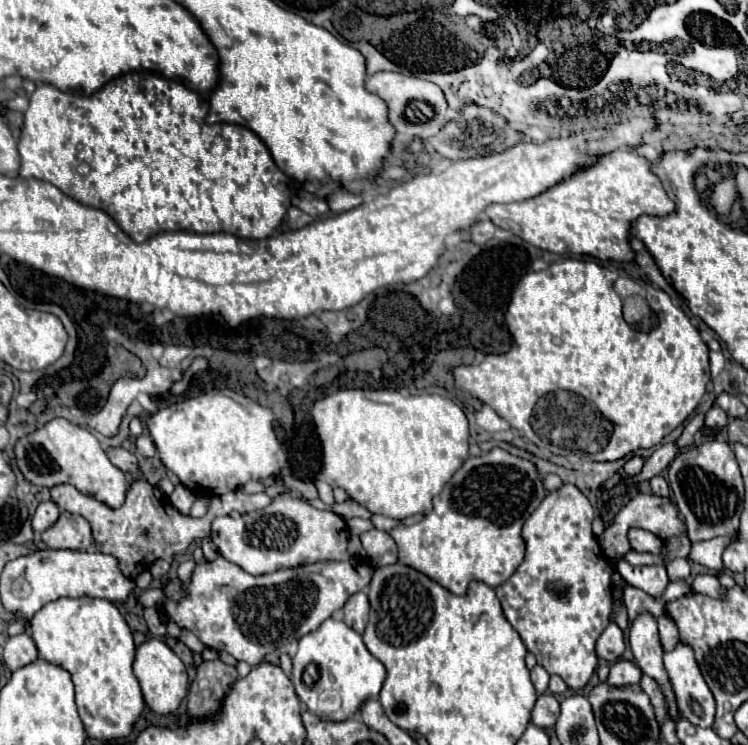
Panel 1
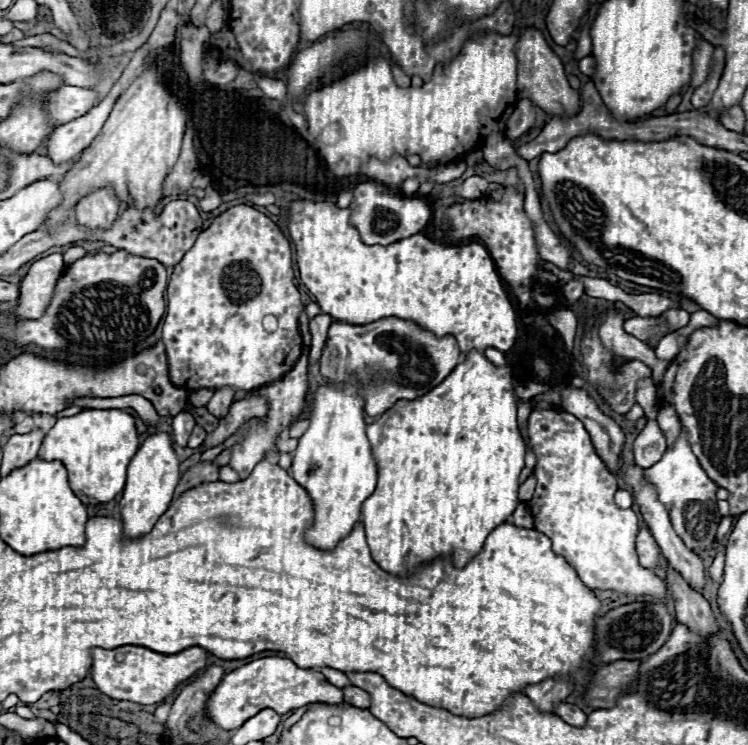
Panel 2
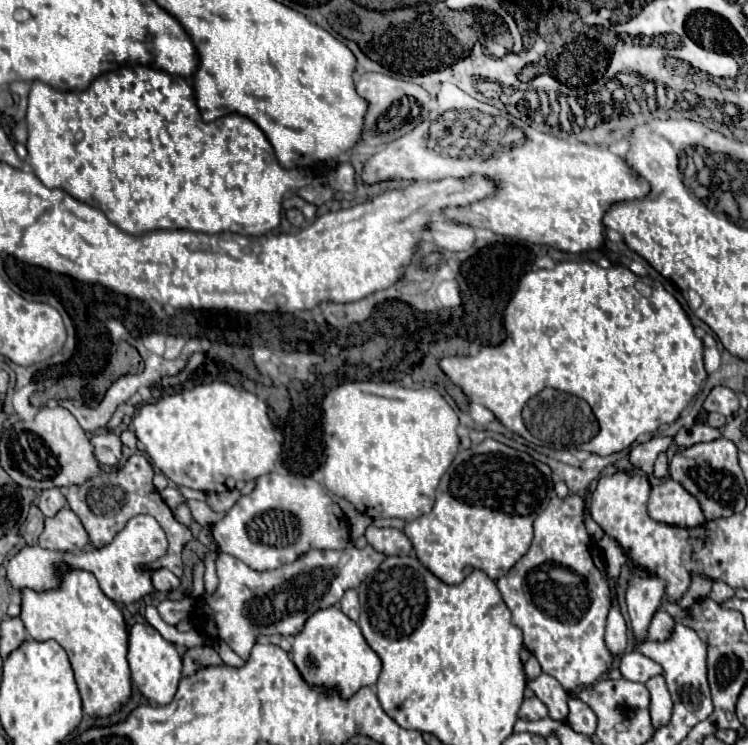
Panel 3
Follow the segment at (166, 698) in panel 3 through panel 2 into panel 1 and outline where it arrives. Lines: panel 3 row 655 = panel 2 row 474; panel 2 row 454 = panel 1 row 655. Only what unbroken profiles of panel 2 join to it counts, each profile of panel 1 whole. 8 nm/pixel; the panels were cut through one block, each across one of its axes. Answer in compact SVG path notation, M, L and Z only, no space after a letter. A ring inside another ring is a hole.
M150 638L146 642L142 642L136 648L134 654L134 676L140 682L142 694L144 694L144 702L158 714L170 714L174 710L178 710L182 698L188 692L188 674L186 668L182 664L182 660L168 648L166 642L158 640L158 638Z

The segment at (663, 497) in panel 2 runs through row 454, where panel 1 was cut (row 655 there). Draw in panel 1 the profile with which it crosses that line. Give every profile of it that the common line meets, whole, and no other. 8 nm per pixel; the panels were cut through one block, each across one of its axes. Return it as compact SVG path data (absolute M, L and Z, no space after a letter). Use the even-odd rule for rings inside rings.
M678 642L678 646L674 650L664 652L664 668L666 668L668 678L670 678L670 684L674 688L676 706L678 706L680 716L684 716L688 722L692 722L694 726L700 726L700 728L712 726L716 704L714 704L714 696L712 696L710 688L706 686L704 676L702 676L698 664L696 664L692 646L686 646L684 642Z

